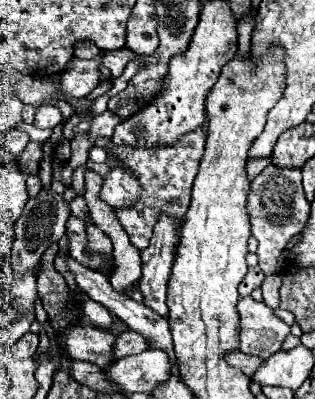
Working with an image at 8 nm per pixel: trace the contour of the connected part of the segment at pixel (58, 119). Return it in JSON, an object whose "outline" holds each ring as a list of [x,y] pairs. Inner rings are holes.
{"outline":[[[58,106],[36,108],[36,118],[34,118],[36,128],[56,128],[58,124],[62,124],[62,114]]]}

